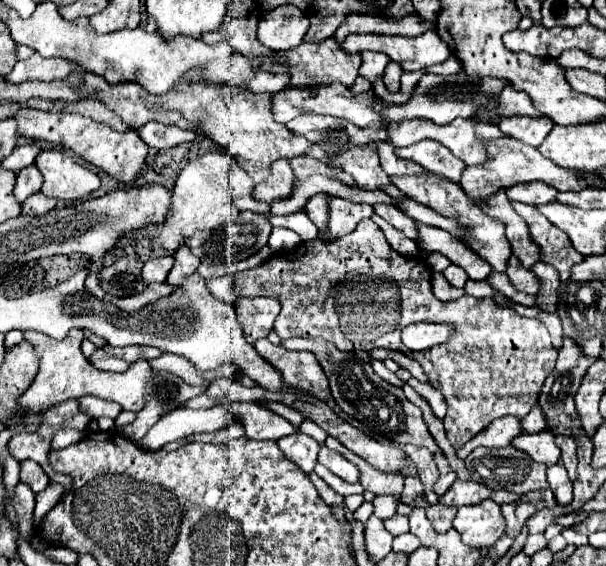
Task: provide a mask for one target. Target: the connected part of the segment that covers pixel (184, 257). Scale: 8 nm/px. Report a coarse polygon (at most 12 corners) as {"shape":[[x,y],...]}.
{"shape":[[187,245],[175,251],[175,265],[167,283],[181,285],[185,275],[195,273],[199,259]]}

